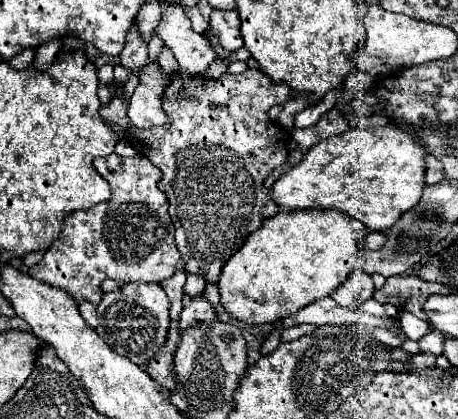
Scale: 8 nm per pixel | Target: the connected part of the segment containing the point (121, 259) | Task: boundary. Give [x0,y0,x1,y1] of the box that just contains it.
[28,154,184,304]

